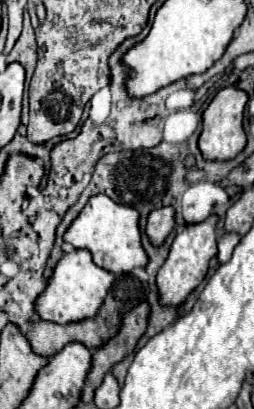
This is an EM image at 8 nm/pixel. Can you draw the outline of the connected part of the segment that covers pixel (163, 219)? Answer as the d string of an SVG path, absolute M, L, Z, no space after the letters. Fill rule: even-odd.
M172 207L156 209L156 211L150 213L146 233L148 233L148 237L154 245L160 245L172 229L174 229L174 211L172 211Z

